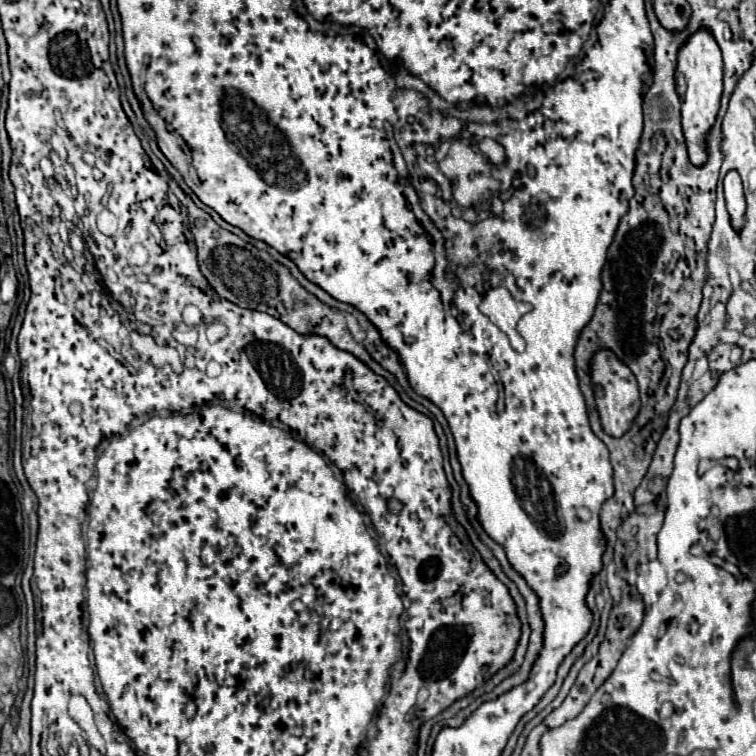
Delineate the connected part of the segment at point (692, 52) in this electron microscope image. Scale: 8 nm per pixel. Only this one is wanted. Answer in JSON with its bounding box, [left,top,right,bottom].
[675,29,723,167]

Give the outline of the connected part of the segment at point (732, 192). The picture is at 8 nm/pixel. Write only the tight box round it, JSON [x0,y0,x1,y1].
[723,171,745,231]

